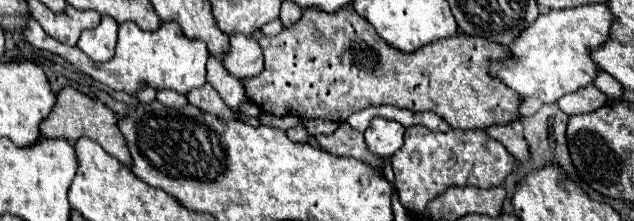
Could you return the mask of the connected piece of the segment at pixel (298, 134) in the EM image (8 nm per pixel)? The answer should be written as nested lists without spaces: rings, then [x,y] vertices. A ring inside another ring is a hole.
[[[297,126],[297,128],[287,130],[287,136],[289,136],[289,140],[293,140],[293,142],[309,142],[309,138],[313,138],[313,136],[307,132],[305,126]]]

